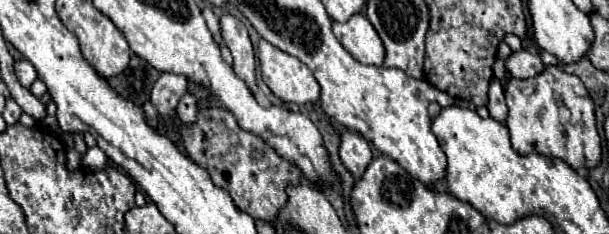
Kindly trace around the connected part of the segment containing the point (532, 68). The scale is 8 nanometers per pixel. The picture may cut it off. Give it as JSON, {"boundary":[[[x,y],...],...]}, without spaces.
{"boundary":[[[518,51],[518,53],[512,53],[510,59],[506,59],[506,69],[510,71],[512,77],[518,77],[518,79],[528,79],[528,77],[534,77],[538,73],[544,71],[544,63],[540,61],[538,55],[532,55],[530,51]]]}

